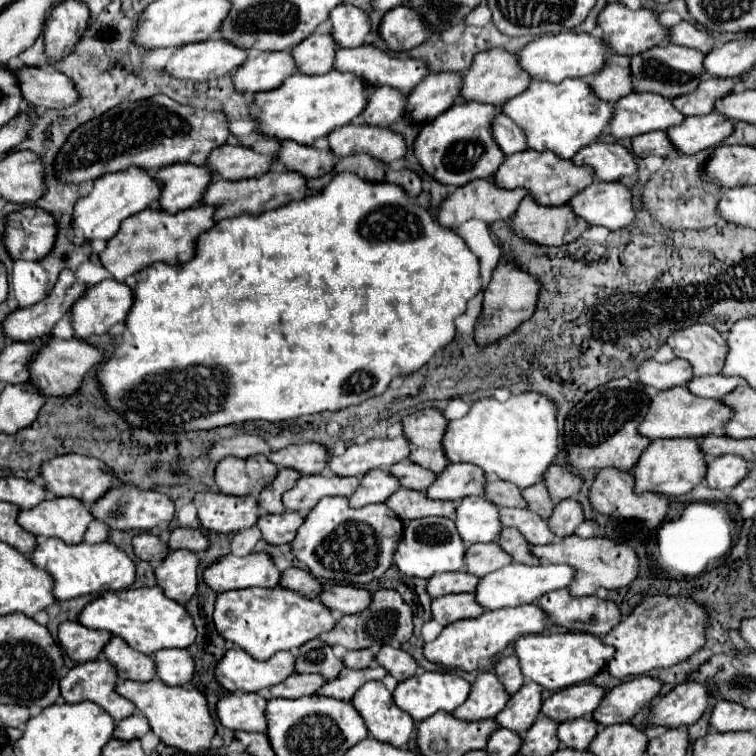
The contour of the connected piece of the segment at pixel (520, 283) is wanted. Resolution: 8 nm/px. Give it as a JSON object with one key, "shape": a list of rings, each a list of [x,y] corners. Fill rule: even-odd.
{"shape":[[[502,258],[492,272],[490,284],[484,290],[484,308],[482,308],[478,324],[474,326],[474,342],[478,346],[486,348],[486,346],[494,344],[494,340],[502,340],[502,338],[510,336],[510,332],[514,332],[514,328],[518,328],[520,324],[530,320],[530,314],[534,314],[534,310],[536,310],[538,294],[540,294],[538,278],[534,274],[526,272],[524,268],[520,268],[518,264],[514,264],[512,258]]]}

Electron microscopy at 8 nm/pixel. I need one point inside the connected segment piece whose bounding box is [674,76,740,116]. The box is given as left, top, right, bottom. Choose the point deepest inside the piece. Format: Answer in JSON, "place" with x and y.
{"place":[702,101]}

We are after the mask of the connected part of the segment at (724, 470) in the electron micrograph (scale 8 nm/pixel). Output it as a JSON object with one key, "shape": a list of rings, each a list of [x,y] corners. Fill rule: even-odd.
{"shape":[[[740,456],[708,458],[704,482],[708,488],[730,490],[746,476],[748,470],[750,470],[750,464]]]}

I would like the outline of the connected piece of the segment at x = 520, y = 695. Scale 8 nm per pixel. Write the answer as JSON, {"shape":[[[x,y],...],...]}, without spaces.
{"shape":[[[524,684],[516,694],[510,696],[506,708],[494,718],[498,726],[512,732],[524,734],[536,720],[542,708],[542,688],[538,684]]]}

